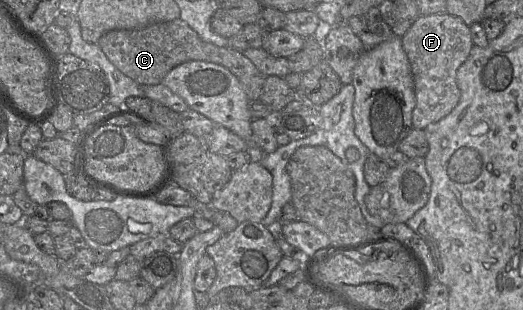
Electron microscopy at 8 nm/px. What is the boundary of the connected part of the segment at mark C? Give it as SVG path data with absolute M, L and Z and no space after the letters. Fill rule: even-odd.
M180 18L141 29L110 30L104 33L97 43L118 70L140 85L162 83L171 69L191 60L212 62L229 69L242 84L249 100L260 98L266 78L242 51L202 40L197 32Z

